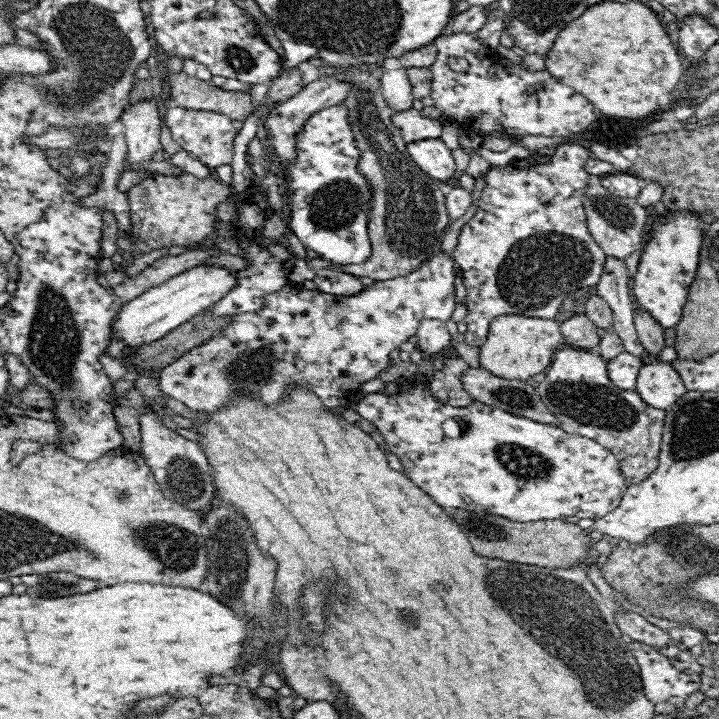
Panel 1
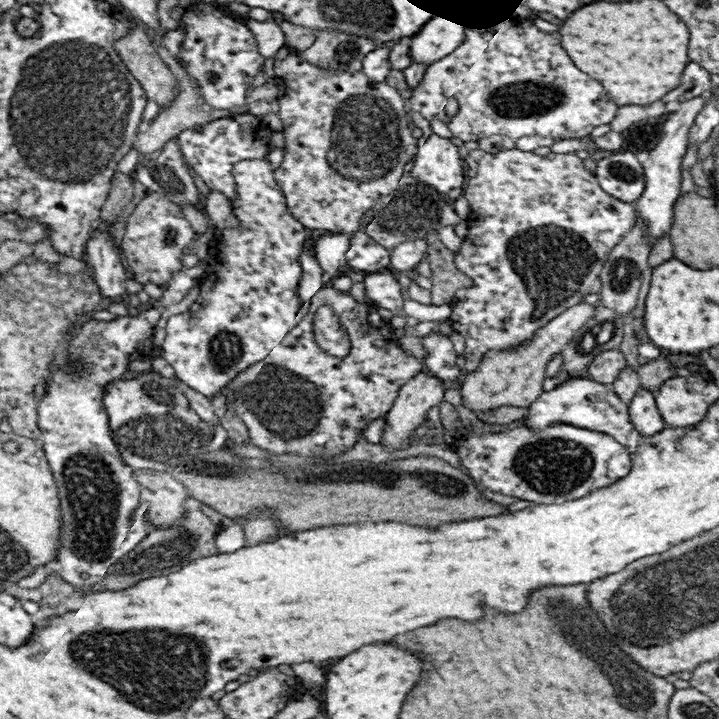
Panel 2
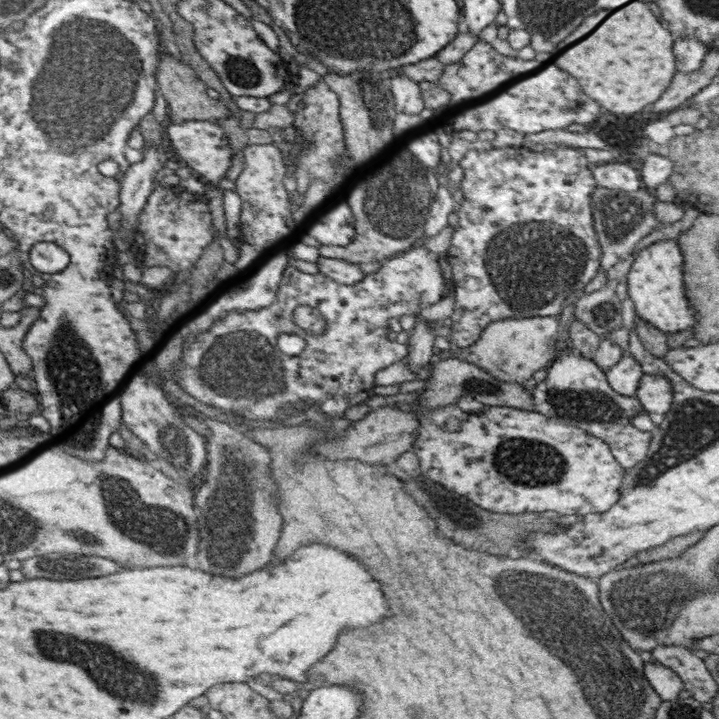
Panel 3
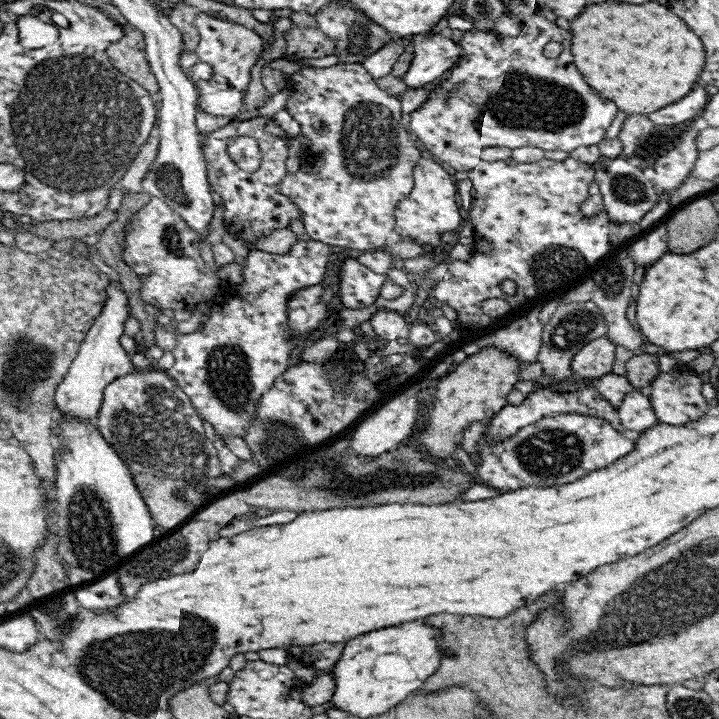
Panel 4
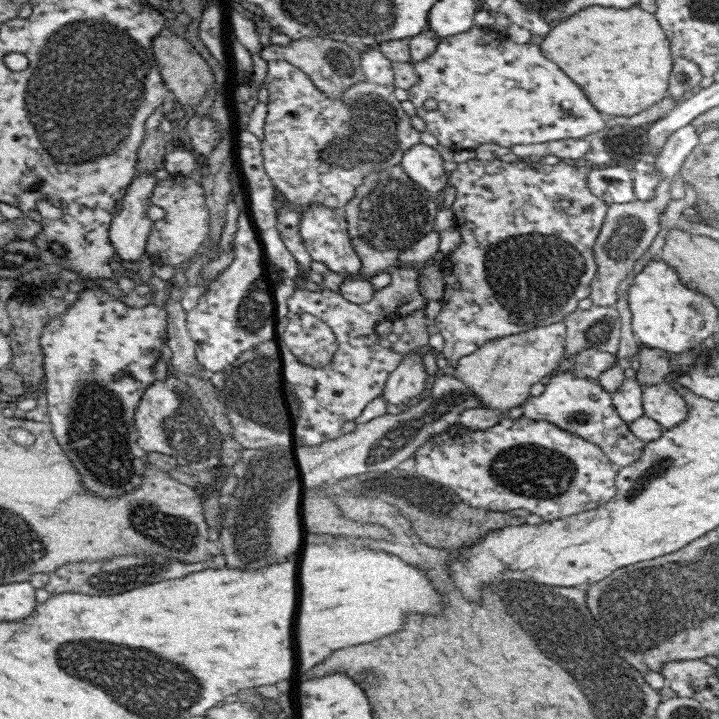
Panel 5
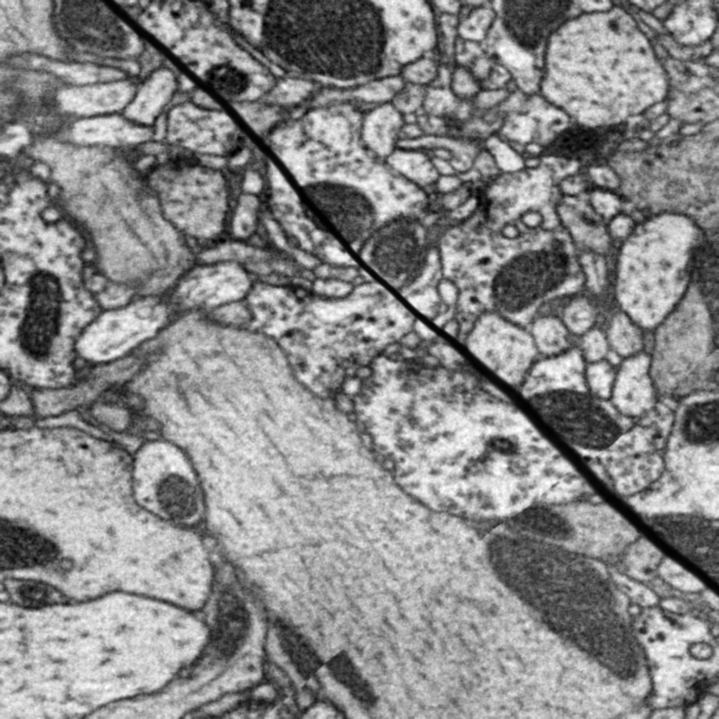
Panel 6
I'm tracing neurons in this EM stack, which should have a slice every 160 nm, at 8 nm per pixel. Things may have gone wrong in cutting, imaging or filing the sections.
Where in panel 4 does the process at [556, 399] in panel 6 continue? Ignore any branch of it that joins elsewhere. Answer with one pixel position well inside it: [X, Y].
[588, 402]

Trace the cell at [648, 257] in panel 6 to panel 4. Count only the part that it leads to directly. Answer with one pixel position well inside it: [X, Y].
[686, 301]

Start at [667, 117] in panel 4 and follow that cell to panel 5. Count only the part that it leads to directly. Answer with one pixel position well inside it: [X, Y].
[686, 74]

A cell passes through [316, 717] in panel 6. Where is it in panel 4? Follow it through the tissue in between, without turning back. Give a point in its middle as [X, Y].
[374, 673]

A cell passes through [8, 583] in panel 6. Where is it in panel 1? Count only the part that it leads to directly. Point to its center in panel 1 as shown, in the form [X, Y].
[60, 585]

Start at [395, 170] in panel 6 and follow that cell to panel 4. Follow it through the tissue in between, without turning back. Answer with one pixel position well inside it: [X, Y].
[431, 210]

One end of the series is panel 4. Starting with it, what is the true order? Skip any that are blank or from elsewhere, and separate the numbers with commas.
4, 2, 5, 3, 1, 6

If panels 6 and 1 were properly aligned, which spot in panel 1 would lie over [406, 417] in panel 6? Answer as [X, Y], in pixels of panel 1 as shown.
[406, 418]

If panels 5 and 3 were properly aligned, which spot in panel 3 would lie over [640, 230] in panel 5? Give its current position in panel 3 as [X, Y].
[641, 222]

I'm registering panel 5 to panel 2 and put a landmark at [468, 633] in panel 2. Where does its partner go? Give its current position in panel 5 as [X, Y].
[450, 643]

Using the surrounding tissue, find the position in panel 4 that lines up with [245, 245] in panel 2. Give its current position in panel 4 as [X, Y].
[251, 253]

